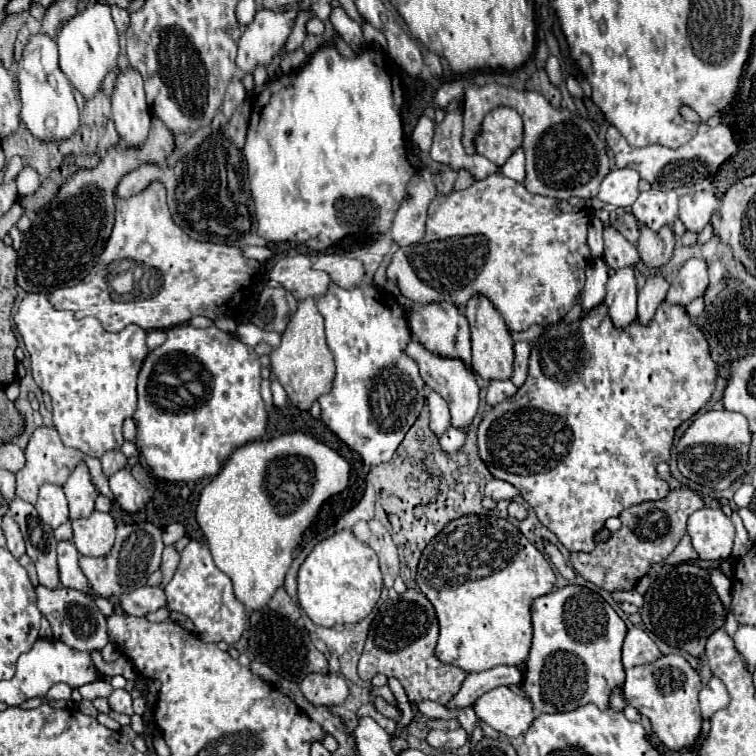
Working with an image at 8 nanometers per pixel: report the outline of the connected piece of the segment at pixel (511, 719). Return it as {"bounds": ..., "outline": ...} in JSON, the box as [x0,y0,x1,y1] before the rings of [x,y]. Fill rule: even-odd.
{"bounds":[473,686,533,738],"outline":[[[497,686],[485,692],[473,704],[477,718],[493,730],[515,738],[525,734],[533,722],[533,704],[527,698],[513,694],[507,686]]]}

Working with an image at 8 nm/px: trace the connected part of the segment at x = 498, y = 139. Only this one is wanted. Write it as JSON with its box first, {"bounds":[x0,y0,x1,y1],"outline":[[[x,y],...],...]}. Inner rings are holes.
{"bounds":[477,108,523,166],"outline":[[[495,108],[483,120],[483,132],[477,136],[477,152],[497,166],[503,166],[523,140],[521,116],[511,108]]]}

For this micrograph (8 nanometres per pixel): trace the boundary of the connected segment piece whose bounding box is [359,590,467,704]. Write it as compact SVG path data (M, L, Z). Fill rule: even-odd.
M407 590L397 600L387 600L385 604L379 606L371 622L363 654L359 658L359 678L371 680L375 674L395 676L405 688L407 698L411 702L419 700L435 700L439 704L449 702L451 696L459 692L467 672L443 664L435 658L437 636L439 636L437 616L425 594L417 590Z

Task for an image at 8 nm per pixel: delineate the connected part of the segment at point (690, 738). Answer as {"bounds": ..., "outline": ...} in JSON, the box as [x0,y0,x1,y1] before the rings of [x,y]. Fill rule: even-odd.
{"bounds":[623,654,701,750],"outline":[[[679,654],[661,656],[659,660],[643,666],[635,666],[627,670],[627,680],[623,686],[623,694],[627,704],[635,706],[643,716],[647,716],[653,724],[655,736],[669,748],[669,750],[683,750],[693,746],[701,734],[701,712],[697,694],[701,690],[701,678],[697,670],[689,666],[687,660]]]}

